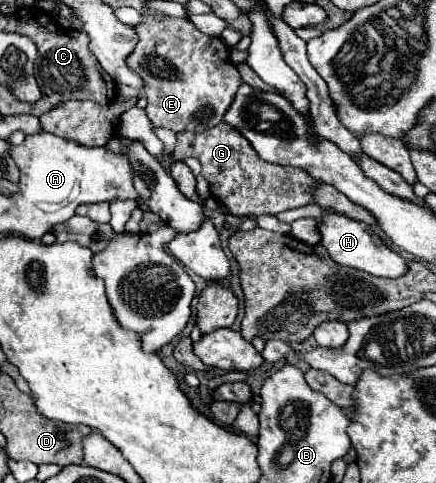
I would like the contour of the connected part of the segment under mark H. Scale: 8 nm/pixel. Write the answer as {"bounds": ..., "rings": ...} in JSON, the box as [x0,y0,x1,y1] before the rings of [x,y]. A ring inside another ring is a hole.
{"bounds":[316,212,406,278],"rings":[[[324,212],[316,220],[318,232],[322,236],[322,246],[328,250],[334,262],[350,268],[358,268],[362,272],[368,272],[372,276],[384,276],[384,278],[398,278],[406,272],[406,262],[402,256],[392,252],[386,244],[374,244],[374,236],[370,234],[370,226],[364,222],[350,220],[344,214],[338,212]]]}

